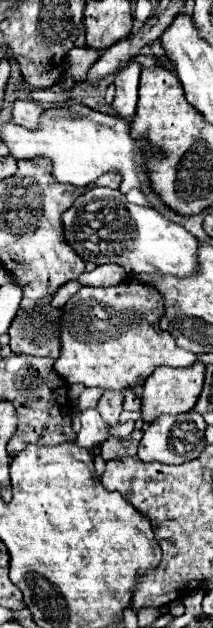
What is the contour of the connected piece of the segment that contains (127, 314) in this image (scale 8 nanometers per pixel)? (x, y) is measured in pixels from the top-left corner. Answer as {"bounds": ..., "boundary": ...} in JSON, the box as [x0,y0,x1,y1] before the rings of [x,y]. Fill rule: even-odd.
{"bounds":[55,278,197,392],"boundary":[[[131,278],[113,288],[83,286],[63,308],[61,356],[55,360],[57,374],[69,384],[123,392],[151,376],[157,366],[187,368],[195,364],[197,354],[179,348],[175,338],[159,328],[163,298],[155,288],[149,290],[151,286],[131,282]]]}

